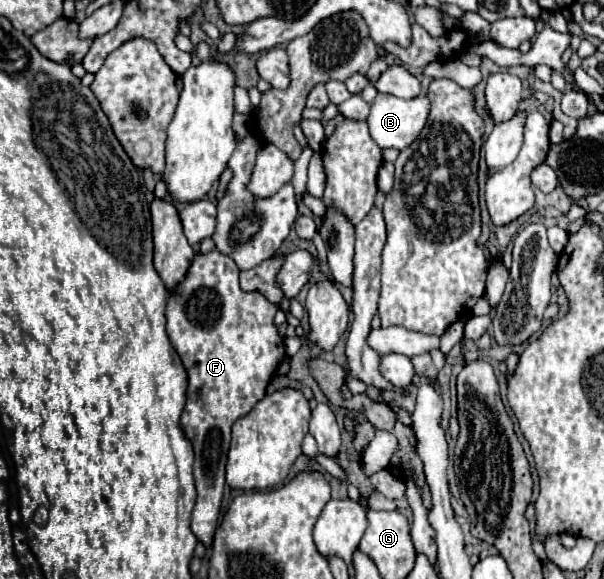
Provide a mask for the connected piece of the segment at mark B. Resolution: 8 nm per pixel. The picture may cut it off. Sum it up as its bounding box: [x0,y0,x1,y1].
[367,93,429,151]

